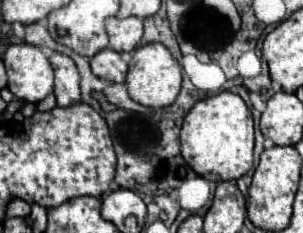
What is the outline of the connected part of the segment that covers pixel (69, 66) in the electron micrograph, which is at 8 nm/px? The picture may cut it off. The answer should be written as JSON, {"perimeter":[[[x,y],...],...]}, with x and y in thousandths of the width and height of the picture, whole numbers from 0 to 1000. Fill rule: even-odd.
{"perimeter":[[[178,219],[165,236],[165,279],[178,288],[178,408],[198,459],[224,459],[264,433],[264,322],[251,270],[211,236]]]}

